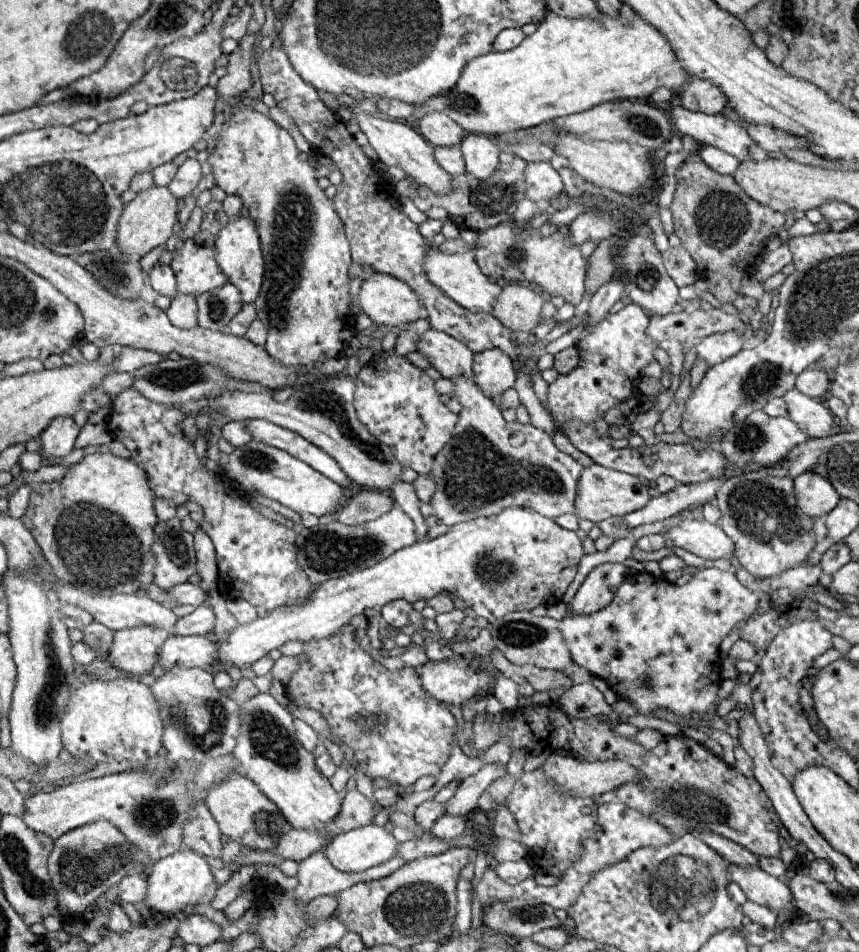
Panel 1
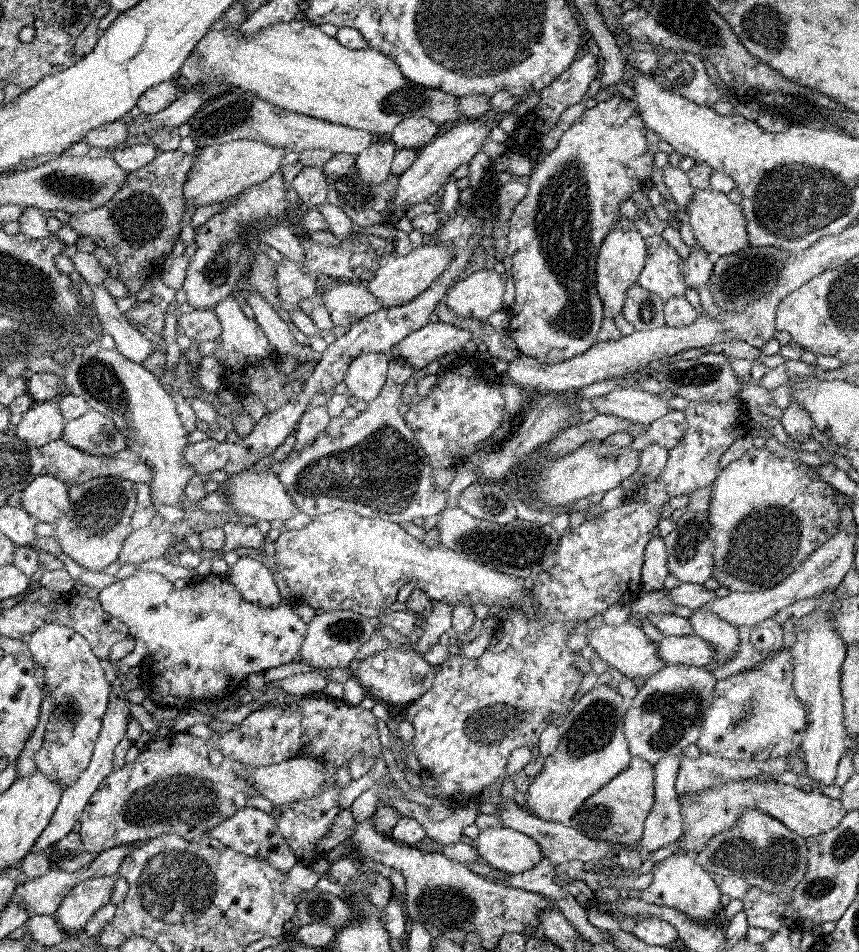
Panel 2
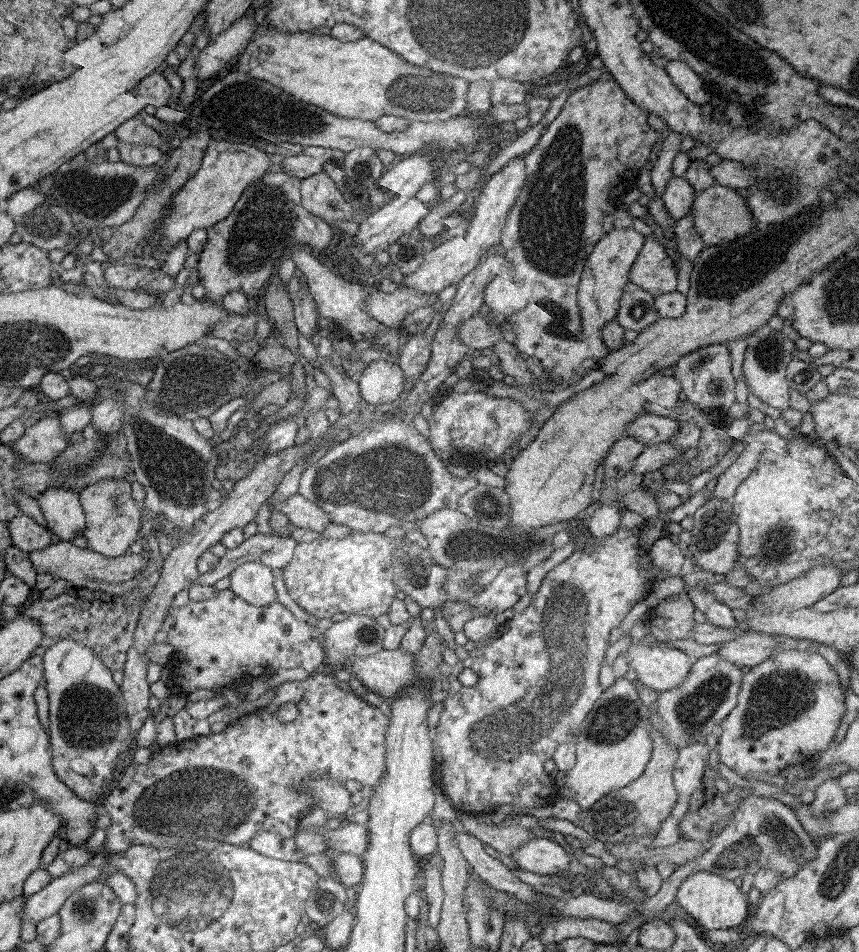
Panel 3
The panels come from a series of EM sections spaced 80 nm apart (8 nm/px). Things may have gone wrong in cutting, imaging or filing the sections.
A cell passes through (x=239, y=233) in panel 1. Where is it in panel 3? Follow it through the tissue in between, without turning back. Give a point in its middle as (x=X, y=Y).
(x=607, y=270)

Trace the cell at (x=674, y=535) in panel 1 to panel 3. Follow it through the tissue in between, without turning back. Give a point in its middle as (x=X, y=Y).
(x=78, y=566)

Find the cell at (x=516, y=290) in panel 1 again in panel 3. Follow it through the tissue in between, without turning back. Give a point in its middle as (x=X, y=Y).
(x=390, y=309)

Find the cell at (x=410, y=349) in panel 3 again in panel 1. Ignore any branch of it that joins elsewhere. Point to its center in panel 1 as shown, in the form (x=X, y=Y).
(x=489, y=464)

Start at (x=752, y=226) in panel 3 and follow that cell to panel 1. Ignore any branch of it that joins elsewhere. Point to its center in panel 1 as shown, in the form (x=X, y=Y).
(x=148, y=220)

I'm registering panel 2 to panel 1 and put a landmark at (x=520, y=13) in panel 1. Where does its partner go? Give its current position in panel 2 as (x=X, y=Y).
(x=338, y=13)

